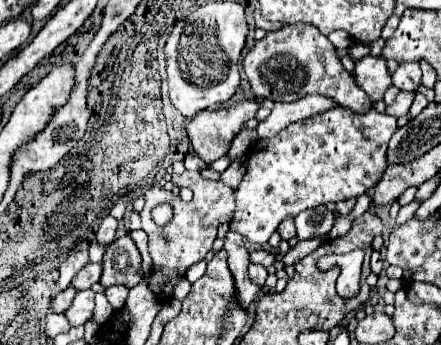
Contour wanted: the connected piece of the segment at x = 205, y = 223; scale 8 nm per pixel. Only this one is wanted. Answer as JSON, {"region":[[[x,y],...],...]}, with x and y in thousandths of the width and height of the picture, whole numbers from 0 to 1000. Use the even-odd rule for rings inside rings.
{"region":[[[417,499],[413,504],[413,539],[426,539],[440,557],[440,574],[431,586],[417,586],[408,568],[395,568],[385,551],[367,539],[345,539],[331,551],[331,591],[317,614],[322,626],[322,667],[336,678],[336,730],[349,754],[345,794],[340,794],[340,846],[358,870],[385,870],[395,829],[417,806],[422,783],[463,754],[463,742],[476,730],[481,701],[490,696],[490,667],[499,649],[522,643],[531,626],[531,551],[512,545],[499,522],[476,528],[463,522],[449,499]],[[358,591],[385,591],[395,620],[390,638],[376,655],[358,655],[345,638],[345,603]]]}

